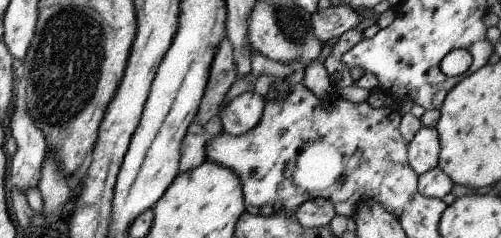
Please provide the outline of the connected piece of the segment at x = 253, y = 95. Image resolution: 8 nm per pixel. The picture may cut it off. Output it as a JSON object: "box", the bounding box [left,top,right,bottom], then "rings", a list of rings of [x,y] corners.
{"box":[220,90,265,136],"rings":[[[254,90],[234,97],[220,108],[222,130],[237,136],[253,129],[258,125],[265,103],[264,98]]]}

